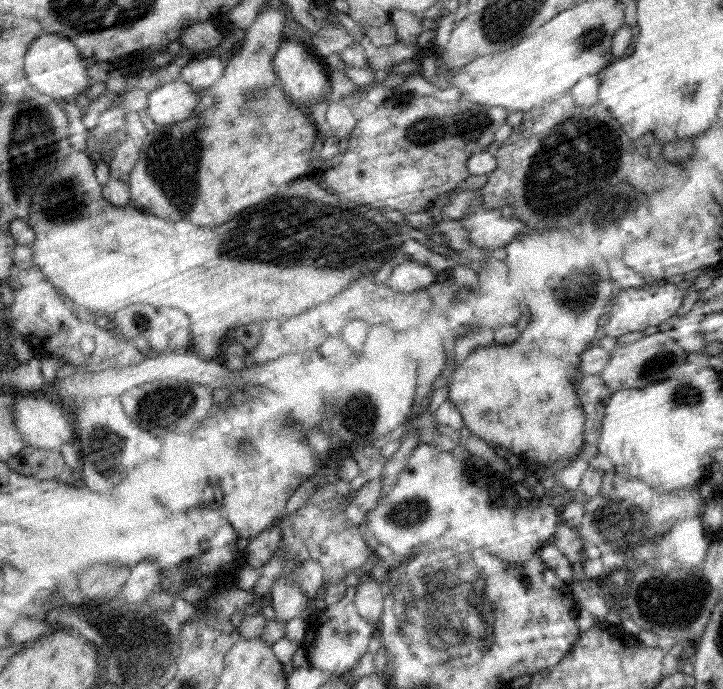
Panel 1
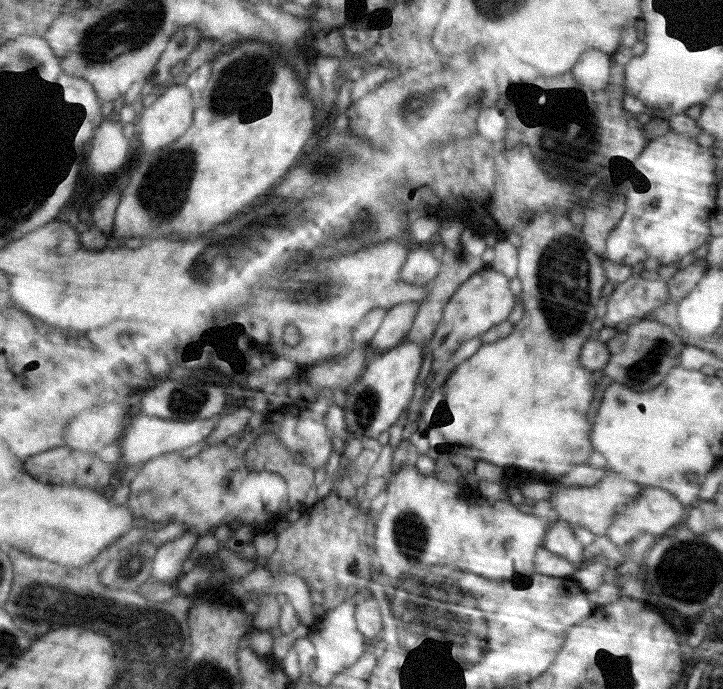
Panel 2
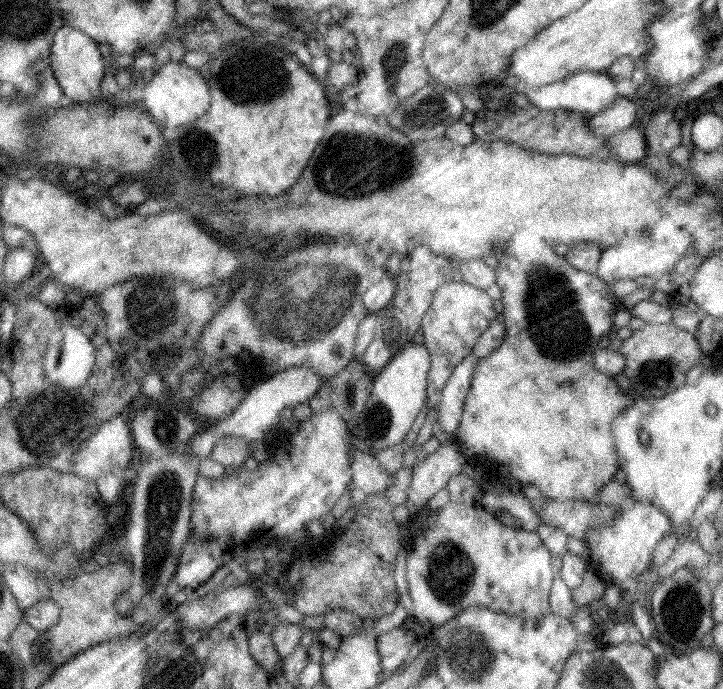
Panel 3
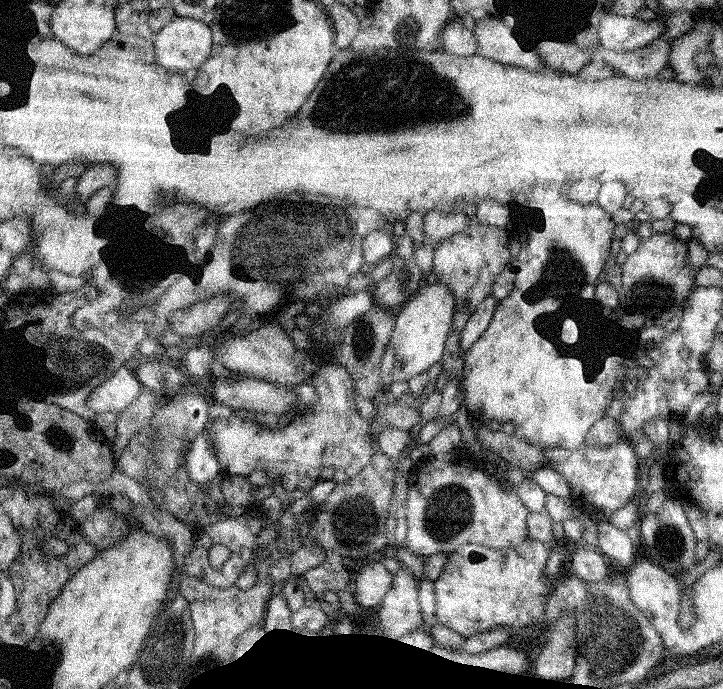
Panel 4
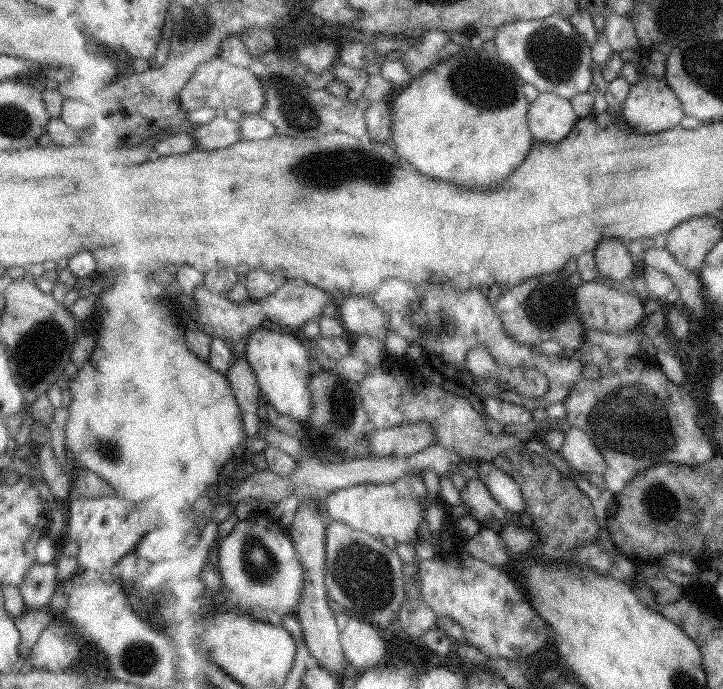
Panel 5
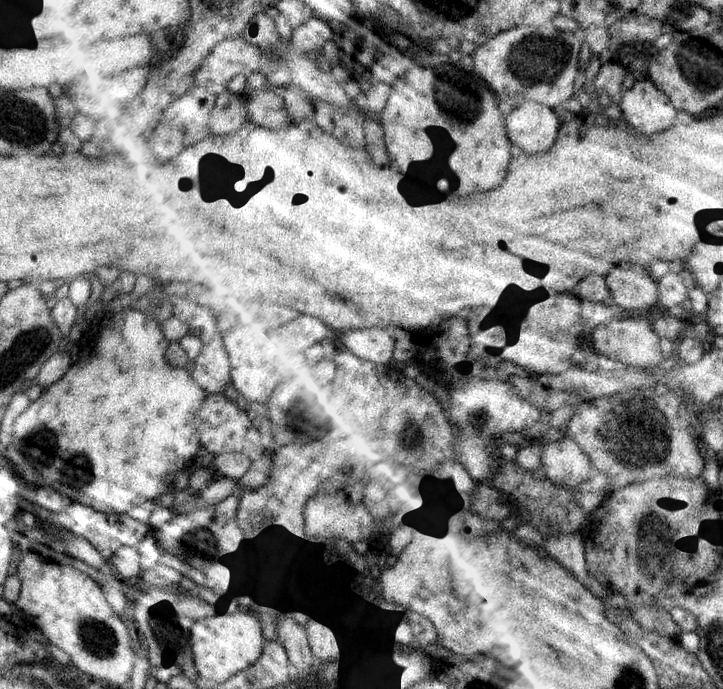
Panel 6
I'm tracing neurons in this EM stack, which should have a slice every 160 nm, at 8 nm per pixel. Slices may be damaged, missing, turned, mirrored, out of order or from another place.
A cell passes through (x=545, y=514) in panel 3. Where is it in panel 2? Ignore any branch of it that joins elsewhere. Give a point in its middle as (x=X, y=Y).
(x=592, y=506)

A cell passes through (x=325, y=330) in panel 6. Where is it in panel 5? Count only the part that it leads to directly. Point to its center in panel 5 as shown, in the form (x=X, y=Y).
(x=297, y=300)

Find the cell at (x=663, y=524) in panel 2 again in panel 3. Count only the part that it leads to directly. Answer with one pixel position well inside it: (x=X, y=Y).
(x=625, y=548)

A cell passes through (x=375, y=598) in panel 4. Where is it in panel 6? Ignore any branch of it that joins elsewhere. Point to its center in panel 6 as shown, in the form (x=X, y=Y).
(x=326, y=643)

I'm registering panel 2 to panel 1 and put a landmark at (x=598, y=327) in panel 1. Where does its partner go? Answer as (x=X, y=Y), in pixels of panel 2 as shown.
(x=585, y=319)

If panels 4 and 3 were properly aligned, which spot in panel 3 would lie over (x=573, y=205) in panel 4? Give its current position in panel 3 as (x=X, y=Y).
(x=576, y=279)

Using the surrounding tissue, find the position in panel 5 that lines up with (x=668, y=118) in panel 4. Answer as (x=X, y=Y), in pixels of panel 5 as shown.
(x=33, y=182)

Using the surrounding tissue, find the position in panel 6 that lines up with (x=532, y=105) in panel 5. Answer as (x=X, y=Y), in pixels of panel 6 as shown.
(x=512, y=119)

